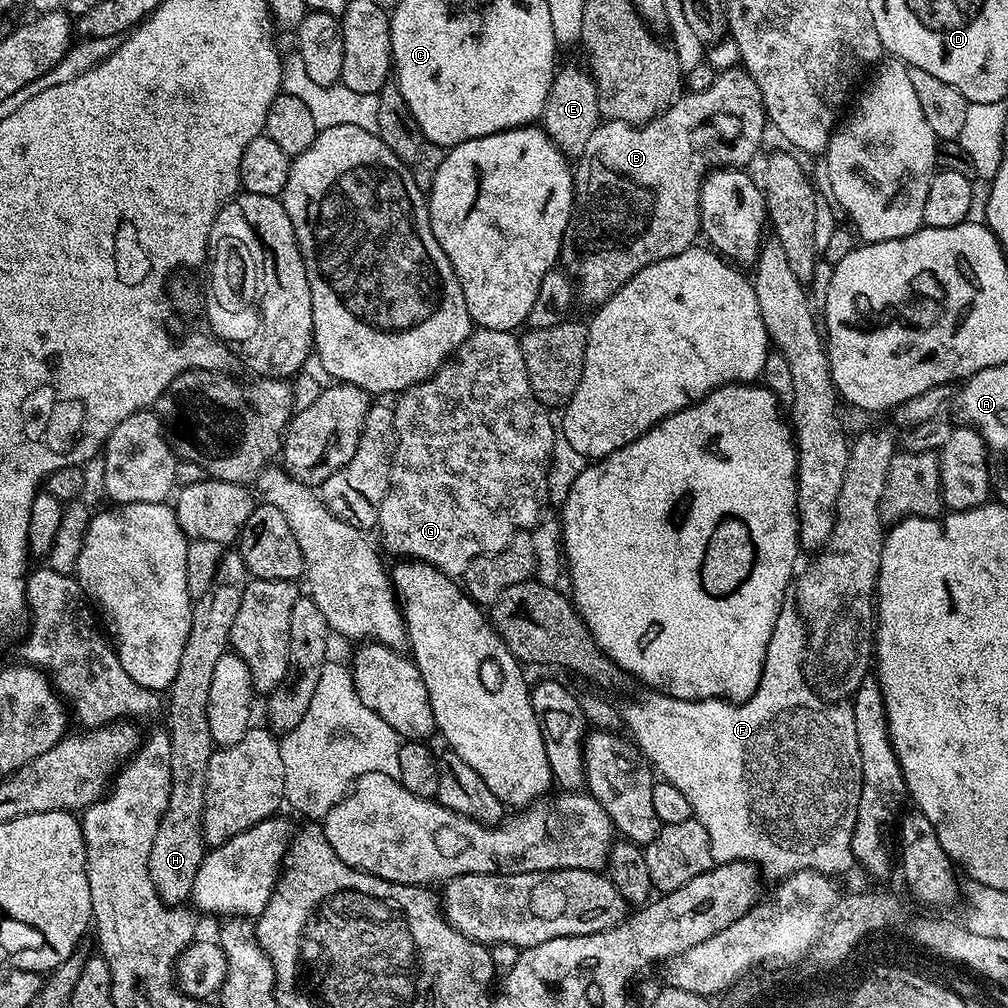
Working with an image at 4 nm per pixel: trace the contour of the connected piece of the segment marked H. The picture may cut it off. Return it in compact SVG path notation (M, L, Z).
M225 551L218 566L217 583L206 590L206 594L195 597L190 618L190 634L186 638L186 646L182 646L182 658L178 662L178 674L174 674L174 682L166 689L168 696L168 725L166 731L170 738L170 770L172 785L170 786L170 802L166 802L166 810L162 814L162 822L158 822L158 834L154 834L154 846L150 846L150 878L158 890L164 903L169 906L181 905L192 895L194 878L198 878L198 866L202 866L206 855L204 831L202 830L202 814L204 813L204 794L206 788L206 766L214 751L210 722L208 721L208 703L210 702L210 681L214 679L214 666L222 654L230 648L230 630L234 626L234 618L238 618L238 606L242 606L243 587L228 580L249 579L248 567L242 562L239 551Z

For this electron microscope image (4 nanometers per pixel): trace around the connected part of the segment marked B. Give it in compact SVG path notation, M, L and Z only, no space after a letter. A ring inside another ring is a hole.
M743 67L728 68L717 75L712 85L707 86L701 92L691 92L681 95L672 101L672 105L660 115L648 121L647 124L639 126L627 124L621 120L604 120L590 134L590 142L586 142L586 150L582 153L574 164L574 191L572 193L572 213L568 219L566 230L562 234L560 243L559 267L570 277L575 295L584 304L599 306L605 304L607 300L615 294L638 270L646 270L654 262L662 262L666 258L674 258L682 254L688 248L697 243L700 231L700 187L704 184L704 178L711 168L719 170L721 168L731 168L733 170L743 169L744 164L748 164L756 156L756 151L761 151L761 139L766 125L766 113L764 111L764 99L754 82L754 78L749 72L745 72Z

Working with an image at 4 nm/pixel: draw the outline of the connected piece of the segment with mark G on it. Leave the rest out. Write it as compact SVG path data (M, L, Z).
M476 328L471 332L465 340L456 347L455 352L436 369L432 375L428 376L418 384L412 384L408 388L405 388L403 392L399 393L395 397L394 407L392 409L394 414L394 426L398 430L396 433L396 453L392 459L392 473L390 474L390 486L388 487L388 493L386 498L382 498L382 506L380 507L380 522L378 525L378 533L384 539L384 544L393 552L394 555L400 556L396 558L411 558L413 561L421 564L429 564L430 566L437 568L439 572L444 572L448 576L453 578L463 577L466 566L470 566L470 562L474 562L474 558L479 556L490 556L493 552L501 552L502 549L508 547L512 543L512 539L515 538L518 532L525 530L532 530L532 527L536 524L536 519L540 516L540 496L542 500L542 489L546 484L546 465L550 460L550 453L554 444L554 438L558 434L557 429L552 429L552 420L550 417L549 409L545 408L542 402L538 402L538 398L534 398L534 390L530 386L528 381L528 375L526 374L526 362L522 358L522 346L520 345L520 336L516 332L503 332L502 330L490 330L489 328Z

